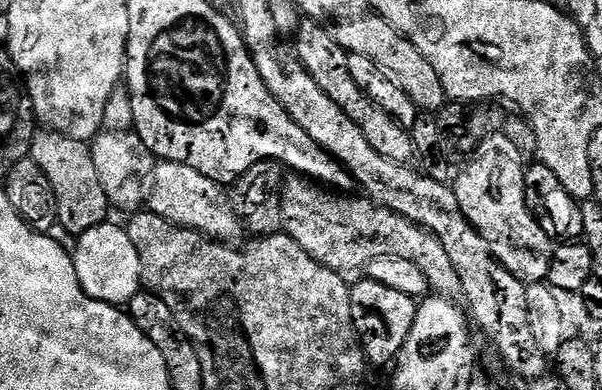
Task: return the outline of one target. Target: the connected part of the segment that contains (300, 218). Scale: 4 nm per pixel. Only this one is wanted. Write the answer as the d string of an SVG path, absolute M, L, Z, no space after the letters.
M300 175L289 176L281 188L283 232L294 239L310 259L341 275L363 270L376 257L406 259L426 275L429 290L435 296L449 299L461 296L458 271L454 271L450 255L446 255L446 249L432 233L371 199L336 201L335 195L335 192L314 187L313 182Z

